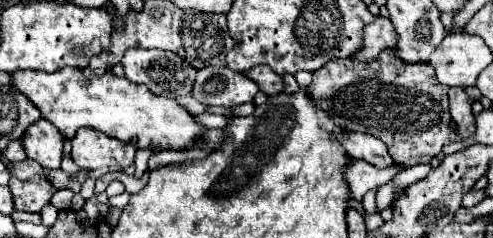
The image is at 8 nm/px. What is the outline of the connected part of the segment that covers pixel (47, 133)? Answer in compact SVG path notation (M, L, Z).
M41 118L23 136L27 158L39 162L43 168L59 168L63 156L63 136L51 122Z

